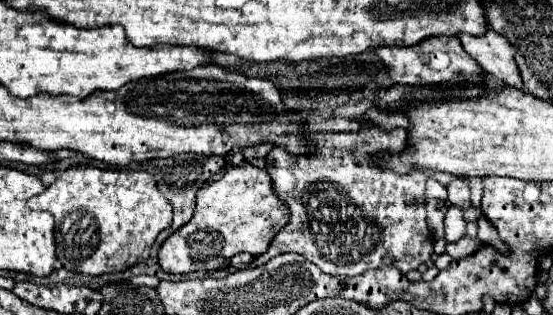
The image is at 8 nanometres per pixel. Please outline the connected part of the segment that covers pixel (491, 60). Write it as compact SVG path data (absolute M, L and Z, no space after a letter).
M487 30L483 36L459 36L465 52L473 56L483 70L503 80L507 86L523 90L523 80L519 74L519 68L515 64L515 50L511 42L503 36L499 36L495 30Z

